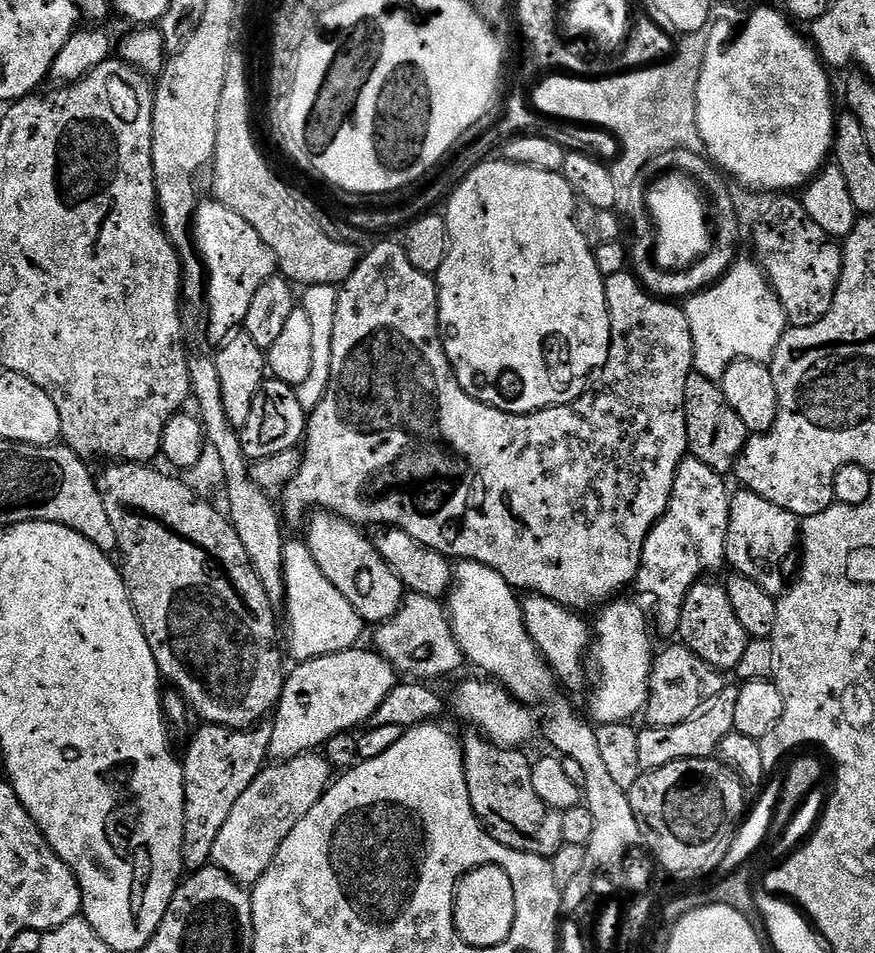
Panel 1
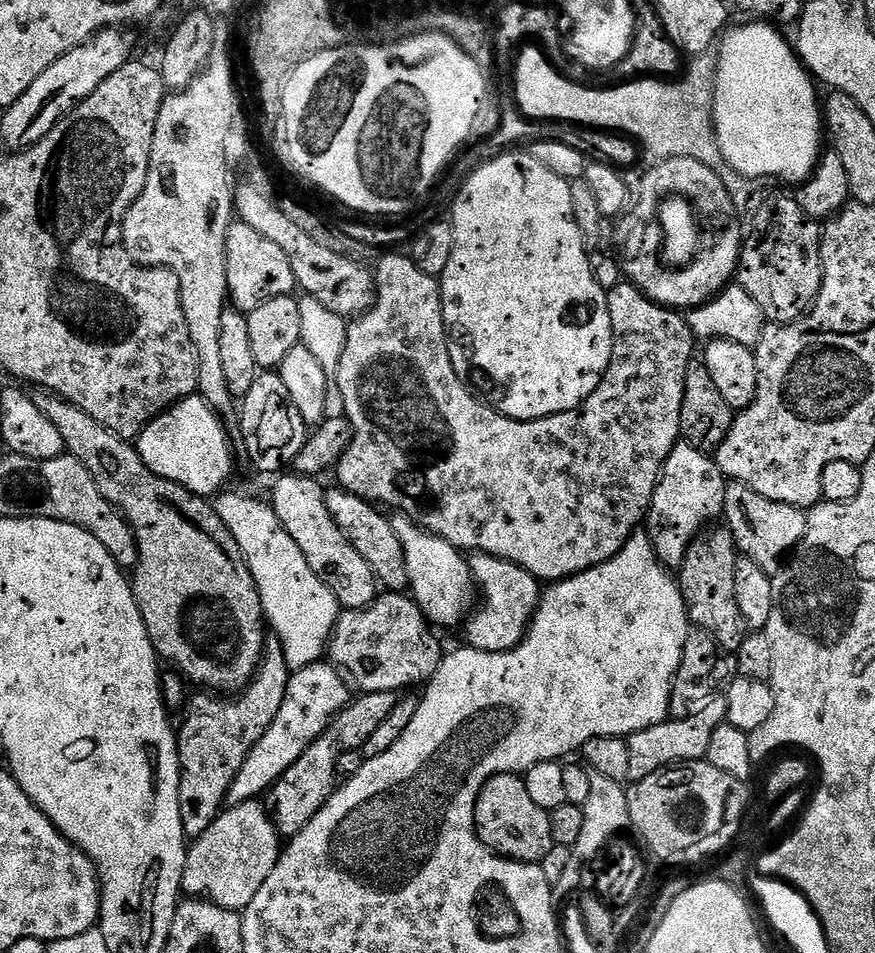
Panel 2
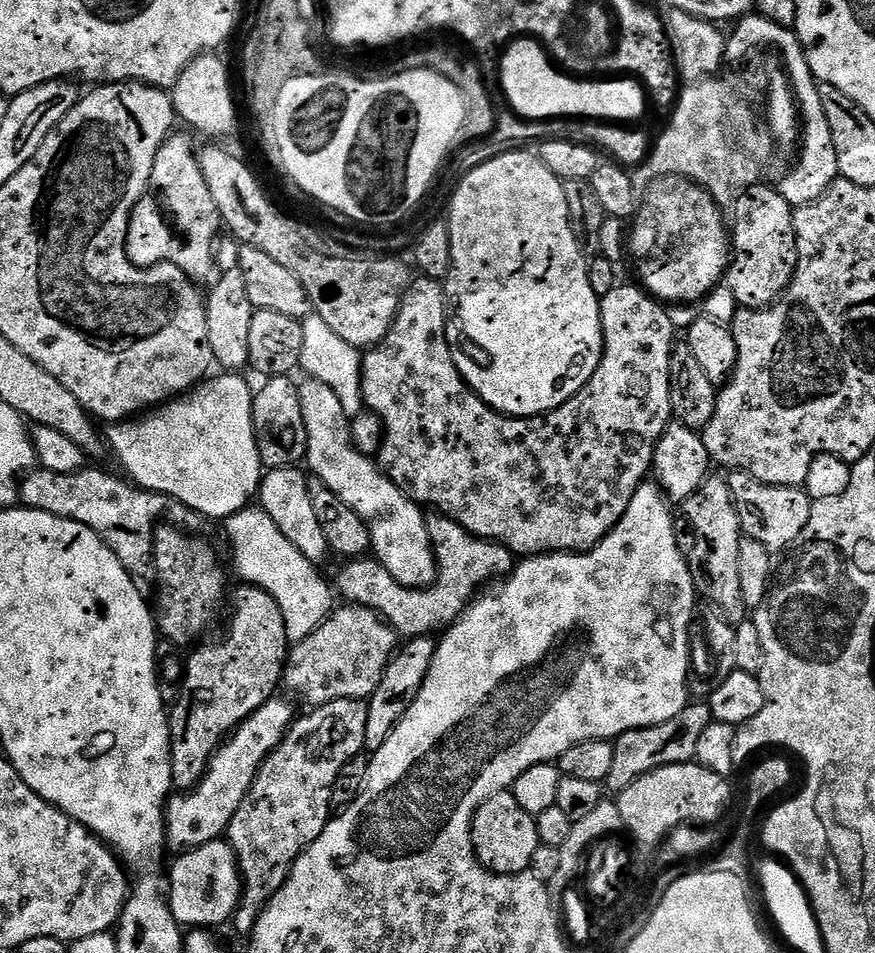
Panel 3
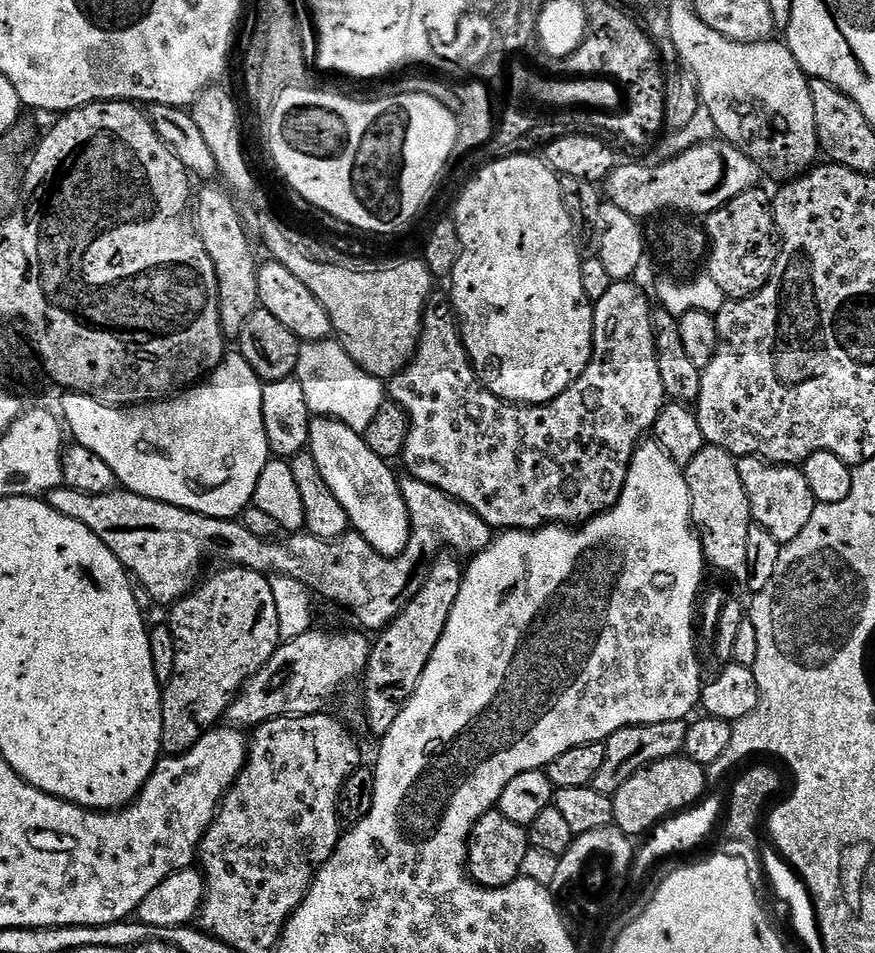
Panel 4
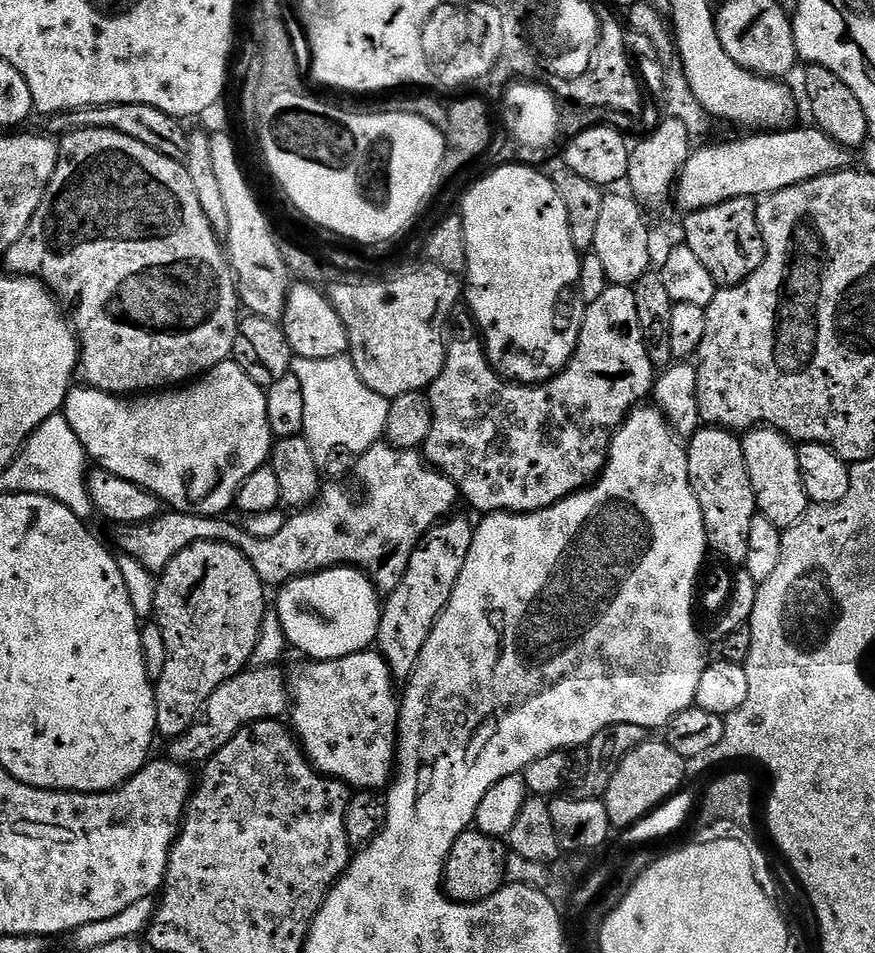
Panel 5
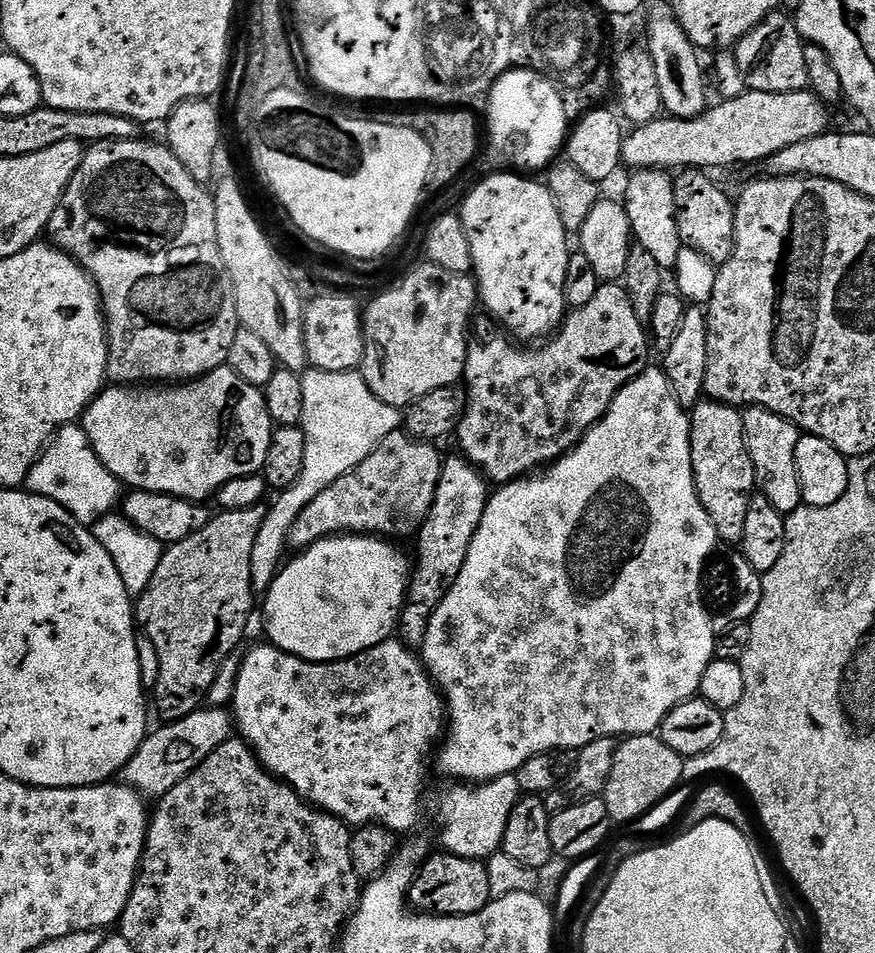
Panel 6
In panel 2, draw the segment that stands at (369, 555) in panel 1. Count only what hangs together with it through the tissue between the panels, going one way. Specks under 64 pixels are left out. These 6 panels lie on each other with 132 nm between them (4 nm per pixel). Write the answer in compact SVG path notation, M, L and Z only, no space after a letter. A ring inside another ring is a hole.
M284 475L275 477L277 480L272 488L270 503L286 534L294 538L298 550L302 550L306 557L306 562L310 562L310 570L314 570L314 574L318 574L318 578L326 582L341 609L364 608L371 604L378 595L376 575L370 570L366 558L362 558L362 554L358 554L358 550L350 546L346 534L342 534L334 518L330 518L330 510L326 510L324 501L325 485L320 485L321 481L315 476Z

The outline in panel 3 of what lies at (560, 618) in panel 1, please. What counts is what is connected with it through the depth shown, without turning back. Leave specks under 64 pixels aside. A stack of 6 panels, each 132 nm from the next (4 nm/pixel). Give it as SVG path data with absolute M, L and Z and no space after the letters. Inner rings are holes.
M432 514L427 521L432 552L436 555L436 581L428 587L407 588L394 582L374 558L352 558L341 563L344 565L334 579L335 591L339 595L341 592L347 603L374 610L400 638L431 637L443 633L455 624L481 589L507 576L514 567L514 553L506 545L483 540L448 516Z

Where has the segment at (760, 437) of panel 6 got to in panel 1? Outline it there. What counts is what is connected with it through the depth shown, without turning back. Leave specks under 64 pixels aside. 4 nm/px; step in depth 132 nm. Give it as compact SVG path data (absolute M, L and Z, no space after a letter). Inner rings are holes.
M740 490L737 493L732 496L730 522L724 543L724 558L727 567L729 569L732 567L731 571L737 576L745 576L752 582L758 582L758 586L762 586L762 590L766 590L766 594L779 597L786 588L786 583L784 584L783 578L779 576L780 567L783 566L784 559L795 548L797 551L798 537L802 532L801 521L794 514L790 514L790 510L782 510L782 506L774 506L774 502L766 502L766 498L762 498L758 494L747 490Z

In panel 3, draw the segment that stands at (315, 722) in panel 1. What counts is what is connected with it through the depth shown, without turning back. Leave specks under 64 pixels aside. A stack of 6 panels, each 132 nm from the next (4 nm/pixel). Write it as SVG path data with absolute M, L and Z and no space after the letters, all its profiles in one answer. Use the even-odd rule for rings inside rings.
M280 699L266 701L254 710L254 714L250 714L250 718L240 723L212 756L198 787L169 799L164 810L164 830L171 847L173 844L176 850L197 848L211 840L219 840L227 833L234 814L238 814L238 806L242 806L242 798L246 798L246 794L250 794L250 786L254 786L254 778L262 762L266 762L269 754L280 745L294 719L291 706Z

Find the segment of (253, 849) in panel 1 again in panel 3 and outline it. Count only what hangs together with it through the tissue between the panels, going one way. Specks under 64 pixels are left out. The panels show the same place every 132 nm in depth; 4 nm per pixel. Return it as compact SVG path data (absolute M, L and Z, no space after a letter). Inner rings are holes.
M224 838L211 840L197 848L181 851L177 856L180 857L173 862L172 873L169 871L166 876L166 895L174 918L182 926L187 926L192 930L204 930L212 926L208 924L224 924L227 920L229 923L236 915L236 908L240 905L240 893L242 891L240 863L236 860L232 845Z

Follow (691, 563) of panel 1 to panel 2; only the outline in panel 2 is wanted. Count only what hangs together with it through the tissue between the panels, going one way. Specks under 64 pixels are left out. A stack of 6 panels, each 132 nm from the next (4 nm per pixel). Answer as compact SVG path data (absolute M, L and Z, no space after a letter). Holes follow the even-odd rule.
M683 442L670 450L660 471L660 481L654 490L652 506L646 517L648 537L665 568L679 569L680 563L686 558L686 550L697 536L723 517L728 485L729 481L709 453Z

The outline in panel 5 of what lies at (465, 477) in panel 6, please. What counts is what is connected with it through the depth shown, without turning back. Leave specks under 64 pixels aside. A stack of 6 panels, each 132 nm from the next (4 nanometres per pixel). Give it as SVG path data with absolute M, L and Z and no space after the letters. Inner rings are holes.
M459 514L441 520L418 542L398 590L387 593L375 647L390 666L393 680L406 682L414 674L422 646L426 646L426 638L430 638L440 614L446 610L450 594L454 594L454 582L458 582L462 566L466 566L466 554L470 554L475 533L473 521Z

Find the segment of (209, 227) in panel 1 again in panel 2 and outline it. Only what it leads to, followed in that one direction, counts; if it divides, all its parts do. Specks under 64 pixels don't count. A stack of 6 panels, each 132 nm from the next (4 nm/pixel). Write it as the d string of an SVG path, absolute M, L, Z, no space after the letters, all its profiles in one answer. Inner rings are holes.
M233 222L226 234L226 282L230 304L235 311L253 312L262 302L272 297L290 296L297 291L294 270L286 250L270 242L270 238L258 234L254 226Z

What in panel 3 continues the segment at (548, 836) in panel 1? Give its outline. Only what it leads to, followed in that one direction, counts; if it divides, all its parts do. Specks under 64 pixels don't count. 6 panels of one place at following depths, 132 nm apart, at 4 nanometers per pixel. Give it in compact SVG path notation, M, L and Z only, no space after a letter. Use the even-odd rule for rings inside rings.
M510 790L494 794L494 798L490 798L476 811L472 819L472 841L480 864L489 872L497 872L500 876L529 871L534 850L542 847L536 817L518 806L518 798L514 798Z

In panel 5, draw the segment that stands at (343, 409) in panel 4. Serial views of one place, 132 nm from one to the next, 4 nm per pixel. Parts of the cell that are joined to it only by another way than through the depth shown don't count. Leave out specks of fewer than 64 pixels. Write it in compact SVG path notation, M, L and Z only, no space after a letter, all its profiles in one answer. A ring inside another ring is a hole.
M347 355L338 358L297 356L293 359L290 375L298 378L298 383L302 386L302 399L306 401L306 418L302 434L306 442L310 442L310 450L314 450L317 458L332 456L335 452L359 454L384 440L386 416L390 414L390 401L382 394L374 394L374 390L370 390L370 386L366 386L366 382L358 378L358 370Z

